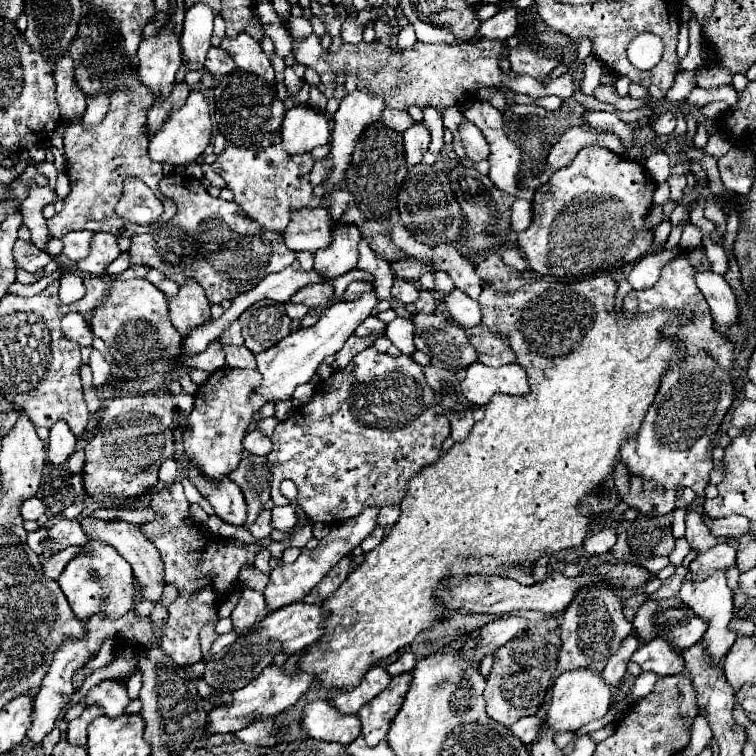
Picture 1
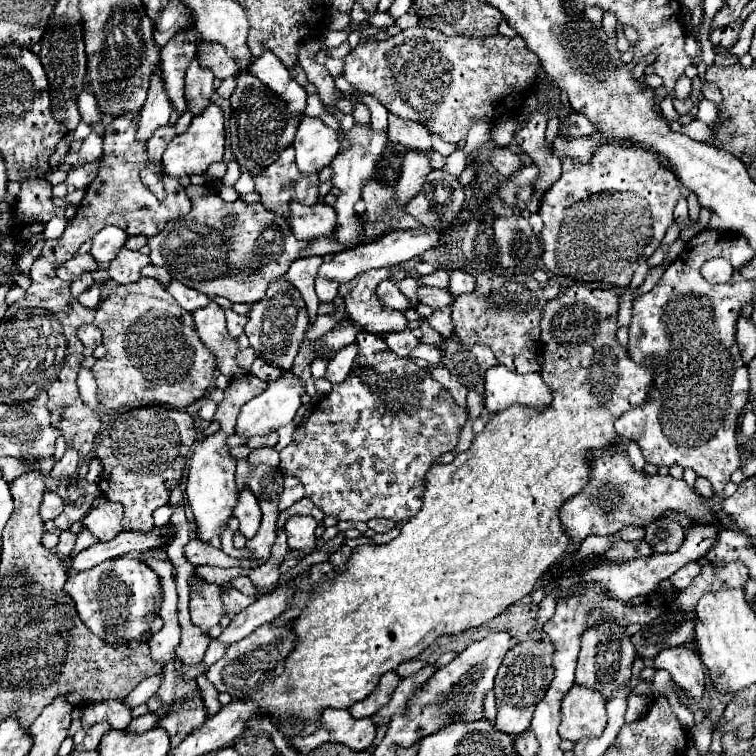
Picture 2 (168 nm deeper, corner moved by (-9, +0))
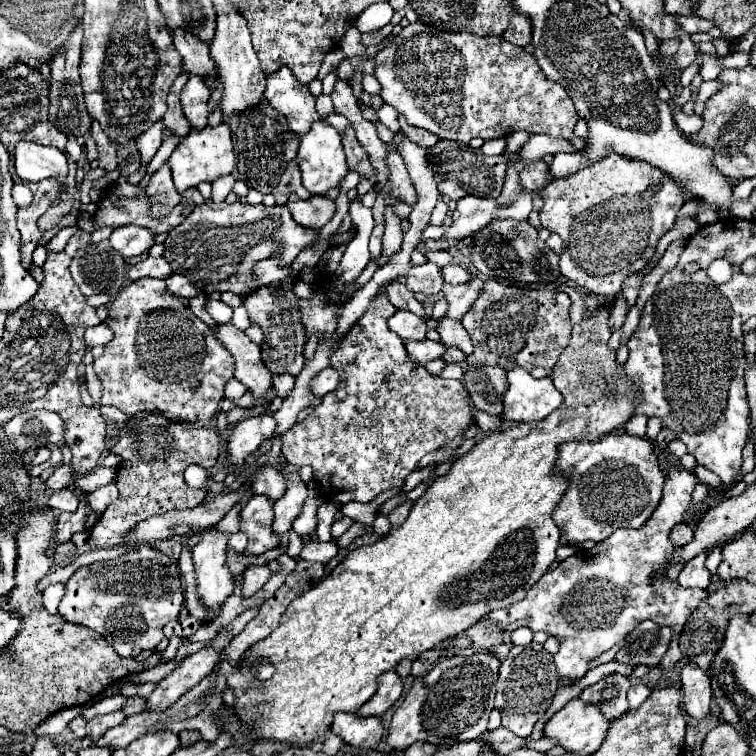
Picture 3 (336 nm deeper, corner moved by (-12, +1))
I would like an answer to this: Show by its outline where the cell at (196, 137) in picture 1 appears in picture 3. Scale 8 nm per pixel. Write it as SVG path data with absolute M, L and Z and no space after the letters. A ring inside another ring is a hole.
M222 123L218 127L204 127L202 131L192 129L188 137L184 137L182 143L174 149L172 157L168 159L168 165L172 169L174 185L180 193L190 187L196 187L202 181L212 183L218 177L232 173L232 169L236 167L236 155L234 155L234 145L232 145L228 123Z

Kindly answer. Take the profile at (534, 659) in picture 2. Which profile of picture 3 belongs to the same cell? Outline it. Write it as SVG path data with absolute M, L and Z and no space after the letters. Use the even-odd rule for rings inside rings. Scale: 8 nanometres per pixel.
M538 643L524 647L512 647L506 661L500 665L498 685L496 685L496 703L494 707L502 713L502 727L510 729L518 737L530 737L536 721L552 705L554 693L558 689L558 671L554 667L552 655Z

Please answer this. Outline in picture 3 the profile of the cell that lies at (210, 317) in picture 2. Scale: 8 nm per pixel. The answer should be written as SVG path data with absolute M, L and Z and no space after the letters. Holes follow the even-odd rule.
M230 323L218 325L214 329L214 333L236 359L234 377L240 383L244 383L256 399L264 399L264 403L262 403L264 407L270 407L272 399L266 399L266 395L272 389L272 373L268 371L268 367L264 365L264 361L260 357L260 347L256 343L252 343L244 335L244 331L236 329Z

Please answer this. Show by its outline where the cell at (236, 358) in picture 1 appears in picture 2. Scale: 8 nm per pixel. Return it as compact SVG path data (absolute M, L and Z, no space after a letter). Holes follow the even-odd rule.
M255 358L253 366L251 366L251 374L255 374L257 378L261 378L261 380L265 380L265 382L275 380L275 378L277 378L277 372L279 372L279 368L267 364L267 362L261 360L261 358Z

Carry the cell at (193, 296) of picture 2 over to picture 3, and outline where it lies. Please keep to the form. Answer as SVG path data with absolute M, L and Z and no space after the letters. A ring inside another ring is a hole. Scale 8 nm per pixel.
M198 295L196 299L190 299L188 303L190 303L192 313L198 315L198 317L208 325L208 327L216 327L216 321L208 315L208 311L206 311L206 307L204 307L204 303L206 303L206 295Z

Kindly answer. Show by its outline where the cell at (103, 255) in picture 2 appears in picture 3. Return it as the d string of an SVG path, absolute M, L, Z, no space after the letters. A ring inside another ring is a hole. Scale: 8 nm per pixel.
M126 225L126 227L114 229L108 241L120 255L124 255L128 259L134 255L148 253L154 245L154 239L156 239L156 235L150 229L138 227L138 225Z

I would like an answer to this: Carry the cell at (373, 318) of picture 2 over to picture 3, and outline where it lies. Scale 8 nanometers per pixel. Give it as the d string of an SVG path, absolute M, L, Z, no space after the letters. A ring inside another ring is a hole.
M396 311L390 321L388 321L390 329L400 335L402 339L414 339L414 341L424 341L426 339L426 319L424 317L416 317L410 311Z

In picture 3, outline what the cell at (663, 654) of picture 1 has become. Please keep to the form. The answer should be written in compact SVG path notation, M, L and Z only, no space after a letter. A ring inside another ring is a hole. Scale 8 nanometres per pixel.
M682 663L680 677L682 677L686 713L694 719L704 719L710 711L710 701L712 701L708 675L694 663Z

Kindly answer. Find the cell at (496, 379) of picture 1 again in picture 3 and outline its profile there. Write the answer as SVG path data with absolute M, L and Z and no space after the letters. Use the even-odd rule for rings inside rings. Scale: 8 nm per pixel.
M516 367L508 371L508 383L510 387L504 393L504 413L502 413L502 417L508 421L542 421L564 403L562 393L552 385L550 377L534 379L528 371L524 371L522 367Z

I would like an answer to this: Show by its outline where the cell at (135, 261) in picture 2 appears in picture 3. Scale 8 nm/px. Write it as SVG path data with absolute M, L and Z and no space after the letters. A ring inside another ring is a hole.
M146 257L144 261L130 265L128 269L128 277L132 281L142 279L142 277L158 277L158 279L168 279L172 275L172 267L168 265L168 261L164 257Z

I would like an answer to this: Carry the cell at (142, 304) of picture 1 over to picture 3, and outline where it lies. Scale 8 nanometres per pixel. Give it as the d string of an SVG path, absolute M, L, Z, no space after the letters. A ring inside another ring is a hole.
M146 277L124 287L108 311L110 317L104 323L114 331L114 339L104 347L104 353L94 359L94 369L104 385L100 405L114 405L130 417L158 411L176 423L210 423L224 397L224 385L234 377L234 359L222 341L214 337L212 329L192 315L188 299L172 295L164 279Z

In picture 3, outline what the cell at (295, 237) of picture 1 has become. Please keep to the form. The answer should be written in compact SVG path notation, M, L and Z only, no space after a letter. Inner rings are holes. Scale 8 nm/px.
M296 193L290 195L286 207L290 209L296 223L306 229L322 229L334 215L334 201L324 195L312 195L310 199L300 199Z

